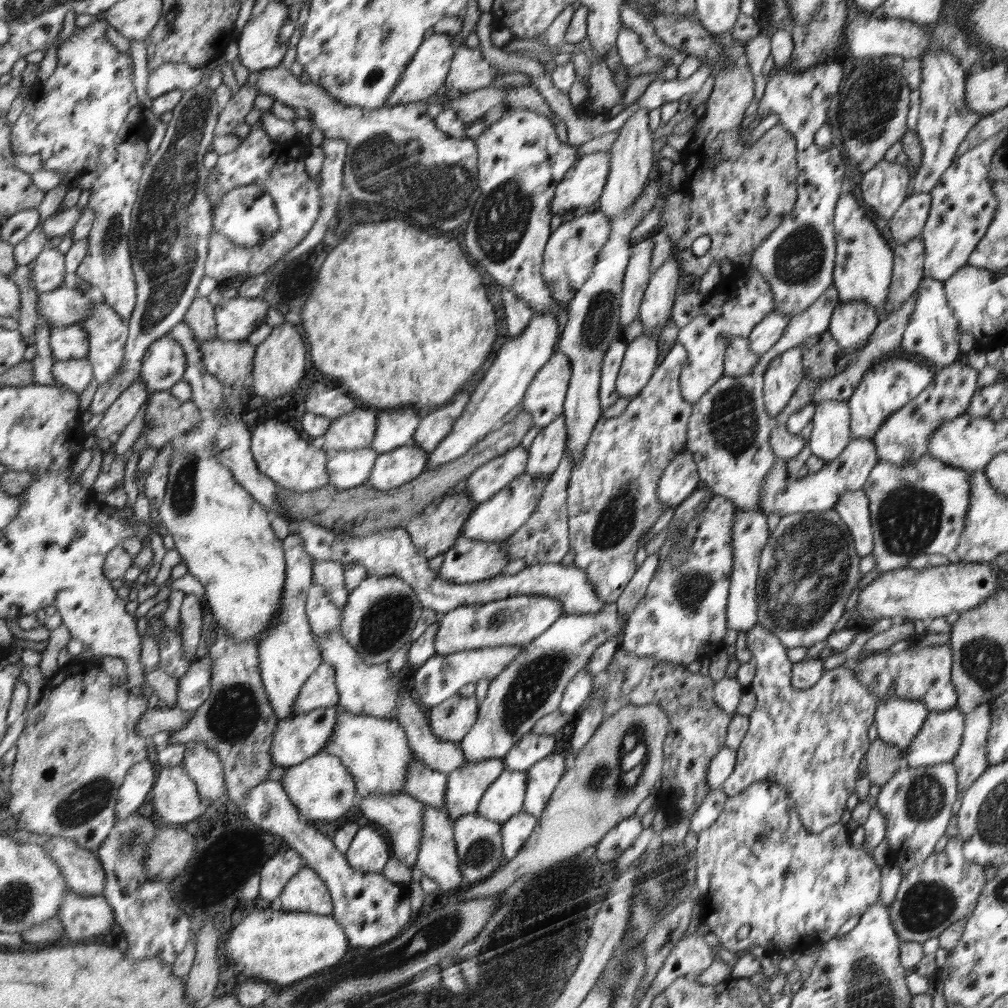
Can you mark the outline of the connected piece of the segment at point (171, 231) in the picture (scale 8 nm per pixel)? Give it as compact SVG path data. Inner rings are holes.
M205 81L198 88L185 91L182 103L173 112L167 135L146 166L141 195L133 212L131 241L139 297L129 322L131 329L123 368L110 382L101 385L89 416L105 414L138 381L149 348L185 322L207 277L215 213L209 197L211 170L206 168L204 158L217 136L222 106L217 92Z

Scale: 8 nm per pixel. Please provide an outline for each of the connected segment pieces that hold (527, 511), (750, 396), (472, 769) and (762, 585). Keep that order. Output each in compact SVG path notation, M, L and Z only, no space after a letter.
M526 472L517 476L512 483L502 488L492 499L488 499L485 503L476 506L476 510L465 522L462 536L468 540L491 543L505 541L528 522L529 516L533 514L538 503L541 502L541 496L544 494L548 482L548 477L533 477Z
M830 287L806 311L790 317L778 342L760 356L750 374L721 376L692 407L687 424L686 449L692 453L699 479L713 494L725 496L736 508L761 510L761 490L765 486L766 475L777 462L777 455L769 443L772 419L765 409L765 372L777 356L829 327L834 309L839 303L838 297L837 288Z
M488 759L480 763L465 763L448 774L445 808L450 818L455 821L461 816L476 813L482 795L504 770L503 759Z
M834 510L812 513L794 513L780 517L771 532L768 544L760 558L760 572L757 582L757 623L765 626L770 633L780 638L787 649L806 647L826 640L846 610L846 600L860 580L858 572L860 555L849 525Z

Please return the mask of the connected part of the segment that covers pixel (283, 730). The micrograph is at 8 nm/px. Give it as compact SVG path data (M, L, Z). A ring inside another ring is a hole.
M322 707L316 711L294 714L290 719L281 719L273 735L272 757L275 766L293 767L321 752L333 736L336 717L336 707Z

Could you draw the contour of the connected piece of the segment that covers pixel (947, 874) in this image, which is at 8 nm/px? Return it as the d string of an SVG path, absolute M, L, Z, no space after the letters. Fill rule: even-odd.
M952 837L944 850L930 855L925 863L902 877L894 902L889 907L894 927L905 942L922 945L928 938L936 938L961 918L969 917L977 907L982 887L987 883L985 868L966 860L962 847L962 837Z

